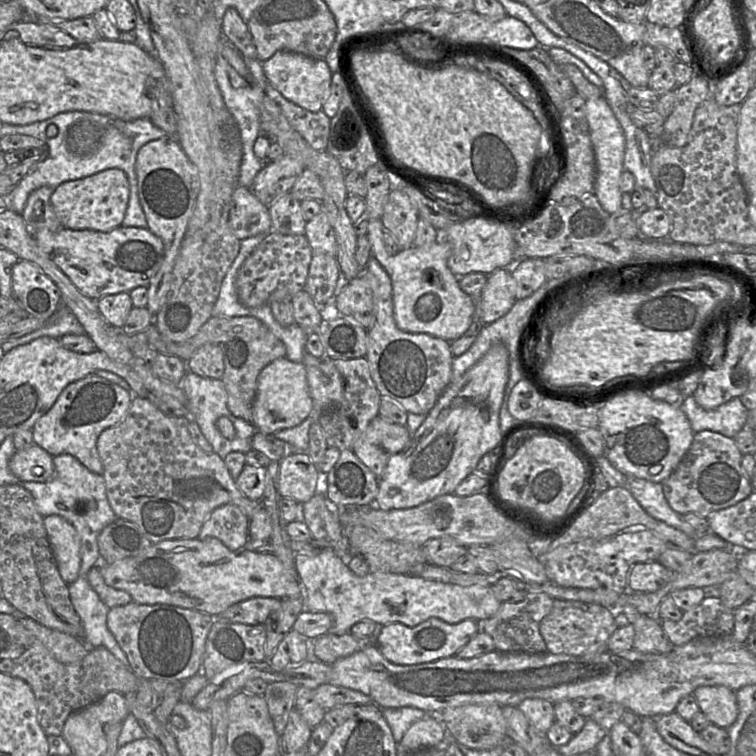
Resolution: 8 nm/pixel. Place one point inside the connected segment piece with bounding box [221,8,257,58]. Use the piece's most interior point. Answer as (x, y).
(234, 28)

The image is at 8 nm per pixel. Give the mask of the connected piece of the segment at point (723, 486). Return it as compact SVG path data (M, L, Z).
M710 430L695 433L685 456L661 483L669 506L681 515L696 513L706 517L713 511L728 508L747 498L754 490L741 465L742 457L733 438Z

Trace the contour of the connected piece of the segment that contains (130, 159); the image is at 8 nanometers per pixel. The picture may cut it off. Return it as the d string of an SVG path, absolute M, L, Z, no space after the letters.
M85 111L62 112L38 122L52 122L51 131L44 131L42 124L39 124L26 128L16 128L16 133L12 134L24 134L42 140L48 148L48 156L45 160L34 165L11 189L6 196L8 209L5 210L21 214L30 193L42 186L55 188L63 182L84 178L106 169L119 168L126 173L130 186L129 203L121 226L147 227L146 217L138 197L135 162L137 153L143 145L153 140L168 137L164 130L154 125L149 118L126 121Z

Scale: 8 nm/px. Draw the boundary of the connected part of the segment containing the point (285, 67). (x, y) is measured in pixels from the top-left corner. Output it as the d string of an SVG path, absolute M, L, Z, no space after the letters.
M278 51L262 62L271 85L287 100L310 112L318 112L330 95L332 72L324 59L314 59L290 51Z

